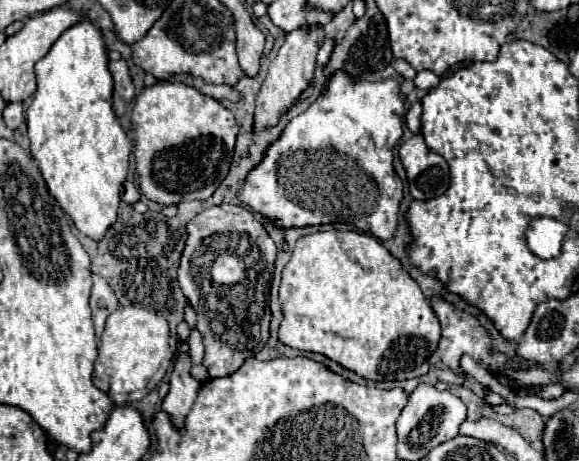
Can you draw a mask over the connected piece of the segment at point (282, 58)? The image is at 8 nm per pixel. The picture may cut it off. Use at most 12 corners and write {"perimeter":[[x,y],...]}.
{"perimeter":[[290,31],[256,97],[254,131],[278,125],[312,83],[324,31]]}

